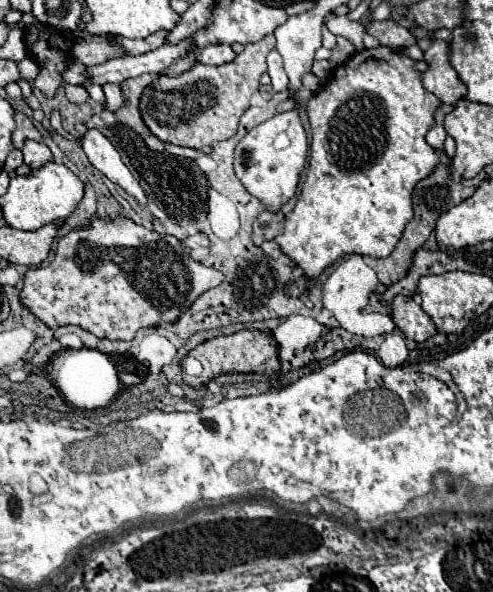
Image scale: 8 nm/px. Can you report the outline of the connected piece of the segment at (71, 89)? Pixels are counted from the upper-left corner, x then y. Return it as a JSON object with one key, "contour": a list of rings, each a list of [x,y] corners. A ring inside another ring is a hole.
{"contour":[[[64,85],[64,89],[66,89],[66,97],[72,101],[72,103],[76,103],[76,105],[82,105],[82,103],[86,103],[88,99],[90,99],[90,95],[86,93],[86,89],[80,89],[78,85]]]}

